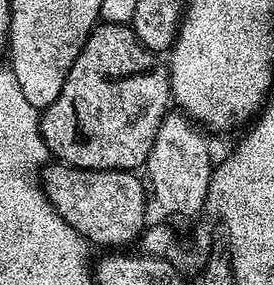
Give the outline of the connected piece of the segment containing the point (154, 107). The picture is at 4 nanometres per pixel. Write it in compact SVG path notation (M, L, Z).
M102 22L94 27L88 37L84 48L80 52L80 56L76 56L76 60L72 64L72 68L68 72L68 76L64 80L64 88L60 88L60 96L56 96L56 100L52 100L52 104L41 111L38 127L42 133L42 138L46 142L47 151L51 155L54 154L55 159L61 160L65 165L75 166L81 170L132 170L137 171L139 168L145 167L146 158L150 154L152 144L156 140L156 132L160 128L162 119L168 113L168 107L171 105L170 97L170 75L167 67L158 63L159 55L153 50L149 50L147 46L142 46L140 40L134 34L133 29L129 25L121 22Z

